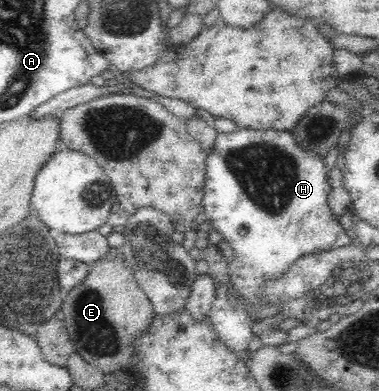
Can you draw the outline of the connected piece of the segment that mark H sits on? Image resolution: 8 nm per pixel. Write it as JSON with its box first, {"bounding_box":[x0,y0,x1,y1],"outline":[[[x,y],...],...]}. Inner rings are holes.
{"bounding_box":[202,128,354,306],"outline":[[[238,128],[230,133],[217,133],[215,137],[214,145],[205,160],[202,205],[210,228],[218,230],[233,247],[233,258],[227,262],[232,286],[241,297],[255,305],[267,306],[265,299],[259,301],[256,297],[262,282],[284,275],[298,258],[315,251],[354,243],[339,224],[339,216],[332,215],[327,206],[327,196],[332,190],[327,172],[331,168],[323,163],[324,157],[297,144],[290,130]],[[241,228],[247,230],[245,236],[241,234]]]}

